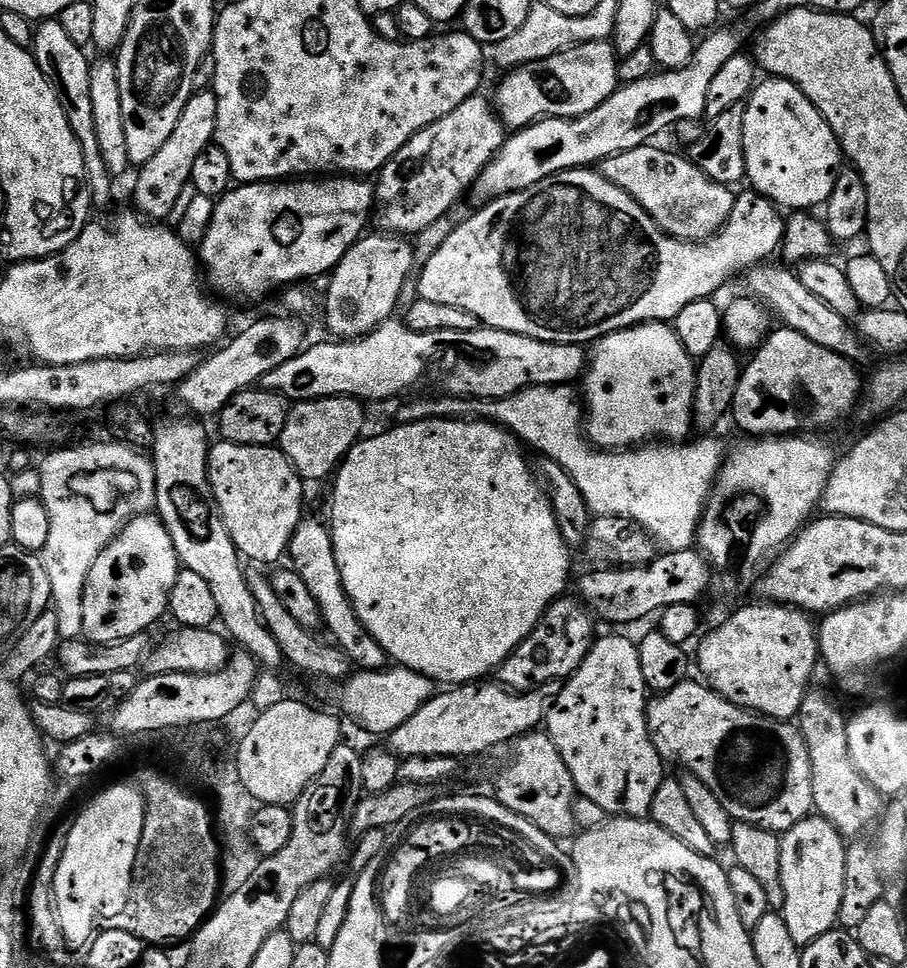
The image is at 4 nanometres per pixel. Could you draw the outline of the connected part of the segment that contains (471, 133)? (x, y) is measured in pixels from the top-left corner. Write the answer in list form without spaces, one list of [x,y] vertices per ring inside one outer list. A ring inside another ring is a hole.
[[[484,94],[470,97],[458,110],[450,110],[446,118],[438,118],[394,154],[380,169],[374,184],[378,207],[374,220],[380,223],[379,231],[412,238],[415,232],[424,232],[436,224],[463,196],[469,195],[477,178],[502,150],[506,129],[500,123],[491,99]]]

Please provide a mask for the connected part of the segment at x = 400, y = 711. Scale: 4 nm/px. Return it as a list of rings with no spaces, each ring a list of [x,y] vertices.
[[[389,667],[383,672],[357,671],[339,685],[340,708],[356,724],[381,738],[402,726],[434,695],[433,681],[408,668]]]

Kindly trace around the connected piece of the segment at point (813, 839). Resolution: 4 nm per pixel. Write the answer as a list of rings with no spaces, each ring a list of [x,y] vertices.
[[[811,815],[798,826],[780,836],[780,861],[782,862],[782,890],[784,906],[782,915],[790,938],[801,946],[822,938],[838,924],[838,910],[842,906],[842,890],[846,878],[845,837],[830,822]]]

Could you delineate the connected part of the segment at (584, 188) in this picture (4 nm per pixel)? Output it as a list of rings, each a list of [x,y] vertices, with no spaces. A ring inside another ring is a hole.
[[[591,167],[560,172],[557,176],[546,178],[526,190],[515,192],[509,196],[500,196],[496,200],[485,203],[481,208],[484,208],[481,212],[476,212],[469,220],[462,221],[437,246],[436,253],[425,262],[424,269],[420,272],[419,299],[466,310],[470,314],[474,314],[477,321],[485,328],[506,330],[510,334],[522,334],[526,338],[538,338],[542,342],[550,342],[551,344],[578,344],[581,346],[591,346],[604,336],[633,328],[635,324],[675,321],[676,316],[682,314],[683,308],[690,306],[690,302],[715,297],[717,295],[715,292],[731,276],[736,276],[739,272],[740,276],[757,265],[771,261],[771,256],[775,252],[777,255],[778,249],[784,243],[784,226],[786,223],[781,209],[777,208],[775,204],[771,204],[765,196],[759,196],[757,192],[745,190],[744,193],[741,194],[740,192],[735,197],[733,212],[723,228],[711,239],[703,242],[677,240],[668,236],[626,190],[620,189],[618,185],[608,181],[599,171],[593,170]]]

